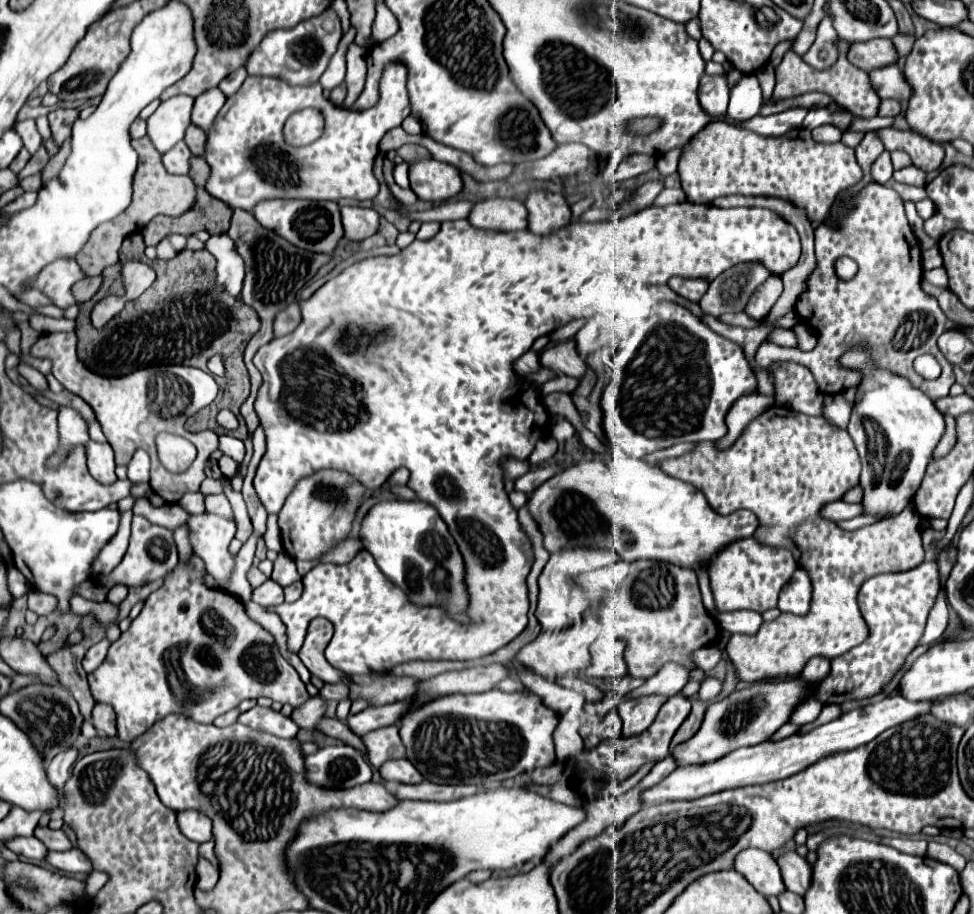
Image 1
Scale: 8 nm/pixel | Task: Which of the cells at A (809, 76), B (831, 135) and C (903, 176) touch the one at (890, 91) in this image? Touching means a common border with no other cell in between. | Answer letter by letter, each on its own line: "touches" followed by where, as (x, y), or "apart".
A: touches (873, 87)
B: apart
C: apart

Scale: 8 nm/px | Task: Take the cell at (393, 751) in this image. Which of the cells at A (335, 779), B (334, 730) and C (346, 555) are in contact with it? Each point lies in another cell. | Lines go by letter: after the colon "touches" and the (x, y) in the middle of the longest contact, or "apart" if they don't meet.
A: touches (370, 765)
B: touches (363, 744)
C: apart

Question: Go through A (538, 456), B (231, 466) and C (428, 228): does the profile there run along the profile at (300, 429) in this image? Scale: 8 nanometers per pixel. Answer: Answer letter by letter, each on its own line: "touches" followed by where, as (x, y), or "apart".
A: touches (536, 444)
B: apart
C: touches (431, 237)

